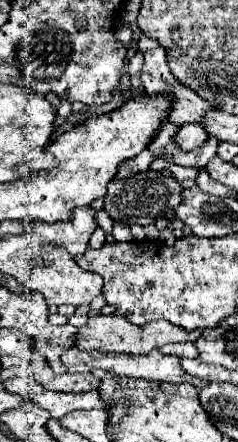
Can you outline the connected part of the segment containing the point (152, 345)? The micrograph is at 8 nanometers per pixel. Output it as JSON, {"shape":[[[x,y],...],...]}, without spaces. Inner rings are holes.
{"shape":[[[95,315],[89,317],[87,325],[79,329],[77,335],[77,347],[81,351],[105,351],[105,353],[131,353],[131,355],[147,355],[153,349],[159,349],[167,343],[185,343],[185,341],[195,341],[201,335],[201,329],[195,331],[185,331],[179,329],[177,325],[165,323],[165,321],[153,321],[145,323],[143,327],[131,325],[125,321],[121,315]]]}

